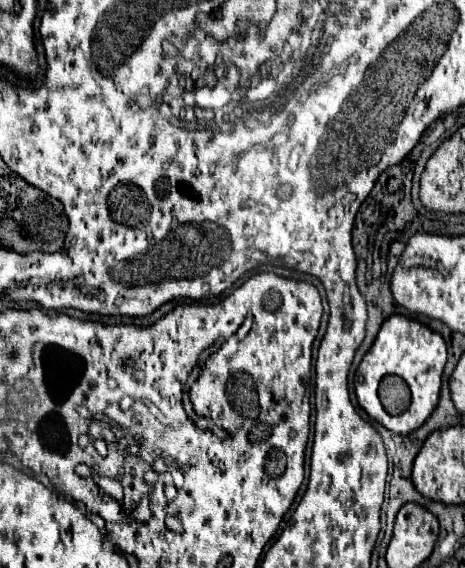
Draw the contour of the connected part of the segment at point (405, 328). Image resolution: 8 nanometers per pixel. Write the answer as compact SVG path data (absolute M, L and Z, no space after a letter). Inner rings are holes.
M394 314L394 316L384 320L372 348L368 350L368 354L360 362L358 370L362 372L364 382L362 382L362 386L356 388L358 404L366 410L366 414L370 418L380 422L390 432L396 432L400 436L410 434L424 424L424 420L430 416L430 412L434 410L434 406L438 402L444 364L446 364L446 342L444 342L444 338L438 332L430 330L428 326L424 326L416 320ZM388 374L404 376L410 384L412 402L410 402L408 410L402 412L400 416L390 416L378 400L378 382L382 376L388 376Z

